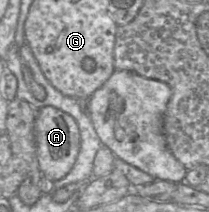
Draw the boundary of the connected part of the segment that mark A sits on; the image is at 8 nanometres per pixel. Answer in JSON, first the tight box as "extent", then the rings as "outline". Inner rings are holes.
{"extent":[35,107,80,182],"outline":[[[55,107],[37,110],[35,119],[35,144],[38,167],[47,178],[55,182],[64,178],[74,166],[80,150],[80,131],[75,119]]]}

